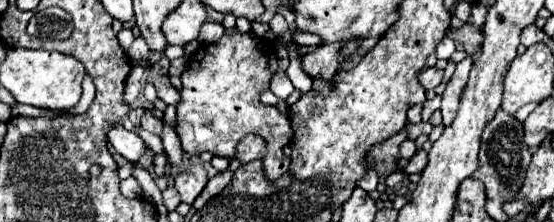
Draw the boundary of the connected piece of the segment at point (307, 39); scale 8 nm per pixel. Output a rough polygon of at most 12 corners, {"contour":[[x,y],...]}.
{"contour":[[293,33],[293,41],[304,56],[304,46],[316,46],[320,38],[310,33]]}

